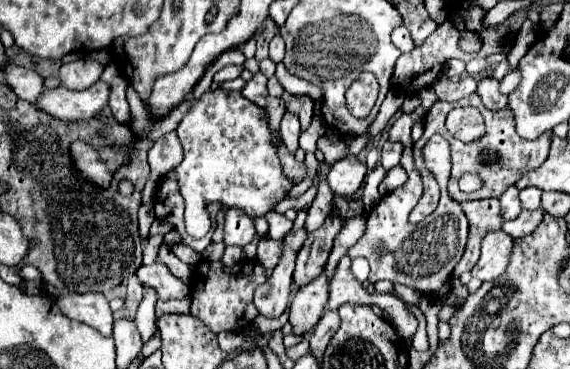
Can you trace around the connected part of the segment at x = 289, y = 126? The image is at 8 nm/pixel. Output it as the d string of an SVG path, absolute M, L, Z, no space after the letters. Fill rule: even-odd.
M288 111L284 113L282 117L282 123L280 123L280 137L282 137L282 143L284 147L290 151L290 155L294 155L298 151L298 137L300 137L300 123L298 123L298 117L296 115L290 115Z

